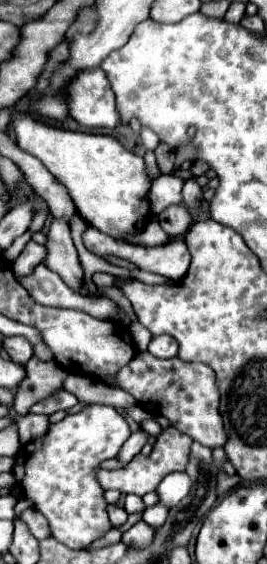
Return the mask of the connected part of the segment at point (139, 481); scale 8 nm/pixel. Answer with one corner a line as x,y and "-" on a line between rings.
167,427
163,429
157,439
155,445
151,449
149,455
135,455
131,459
129,465
125,465
123,469
105,470
99,469
97,478
103,489
117,489
121,493
133,493
133,495
145,495
149,491
155,491
157,485
161,483
161,479
169,473
175,471
185,471
187,463
189,463
189,453
191,453
191,439
187,435
179,435
179,431
175,427

